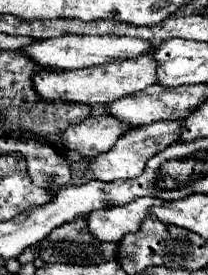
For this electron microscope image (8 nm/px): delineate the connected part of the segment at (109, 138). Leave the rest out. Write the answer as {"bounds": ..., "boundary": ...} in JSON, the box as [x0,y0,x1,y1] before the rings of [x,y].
{"bounds":[60,117,126,159],"boundary":[[[88,117],[76,125],[70,125],[60,141],[66,151],[82,153],[82,157],[90,159],[98,153],[108,151],[120,135],[126,133],[126,125],[114,117]]]}

